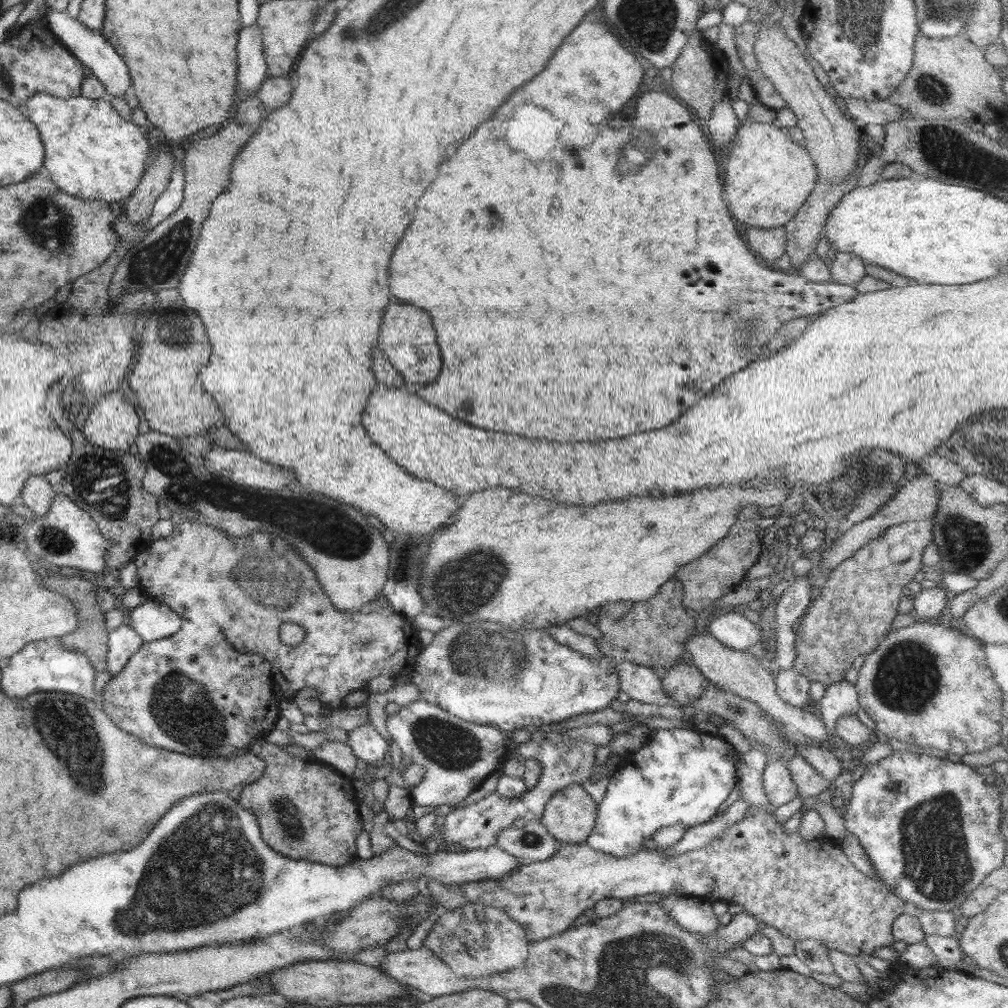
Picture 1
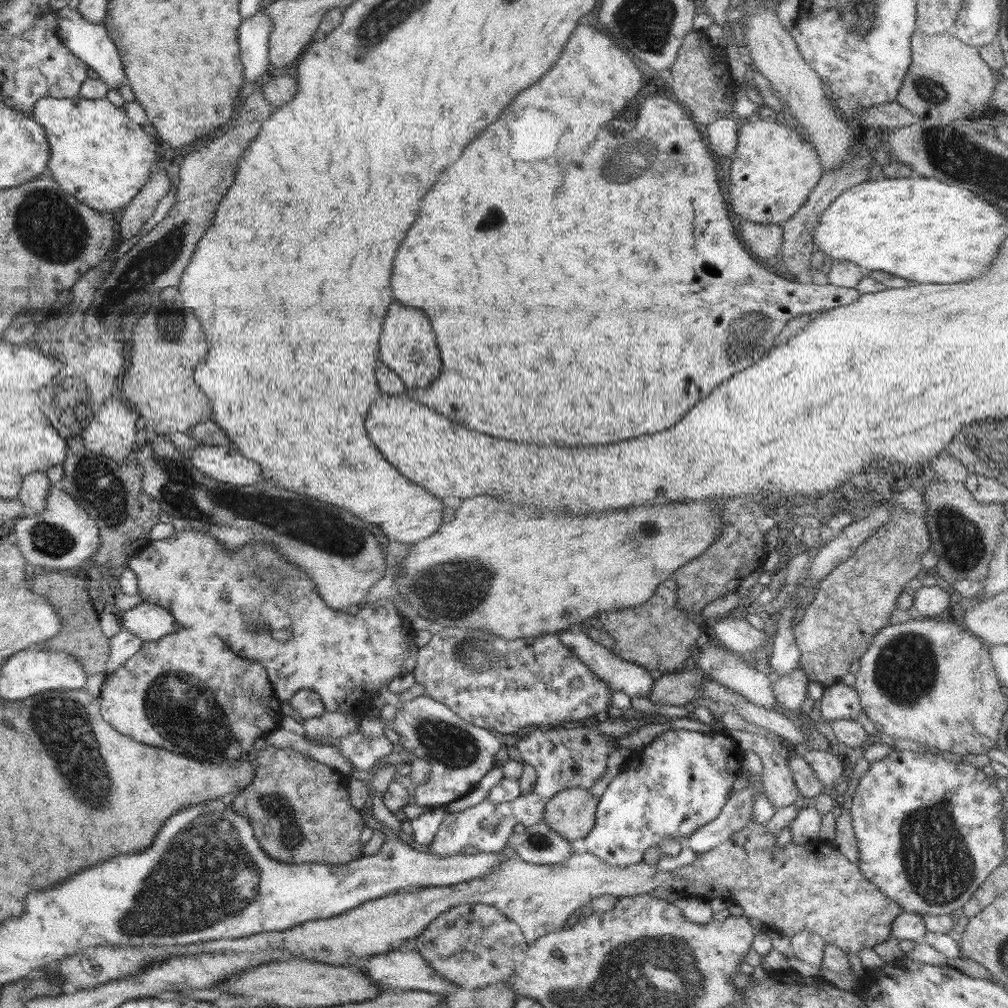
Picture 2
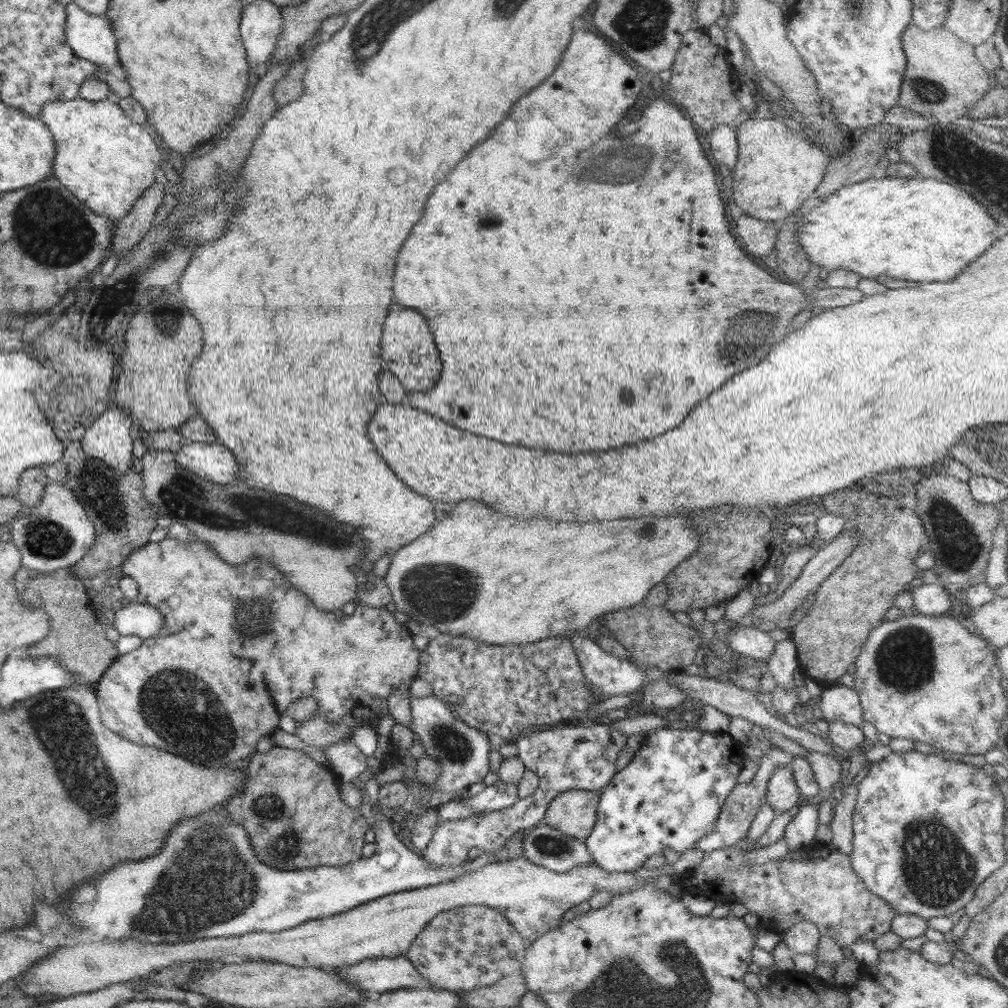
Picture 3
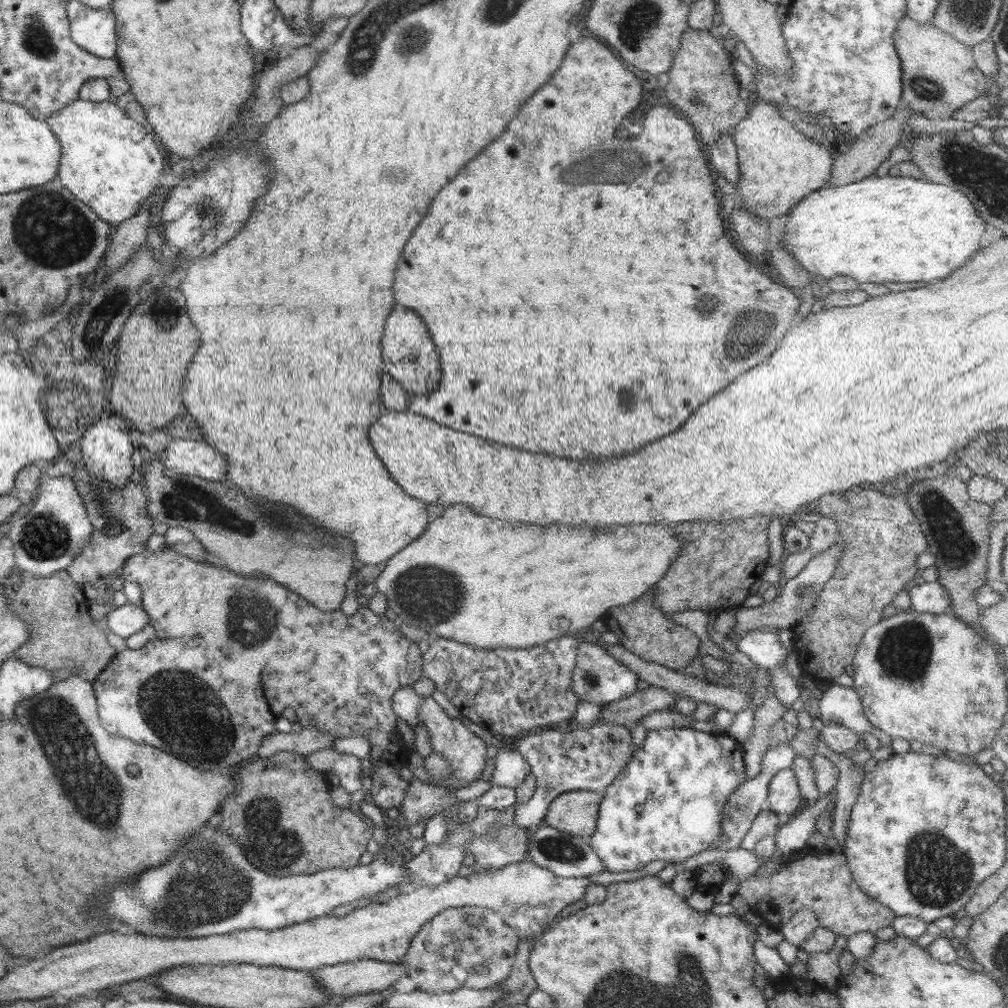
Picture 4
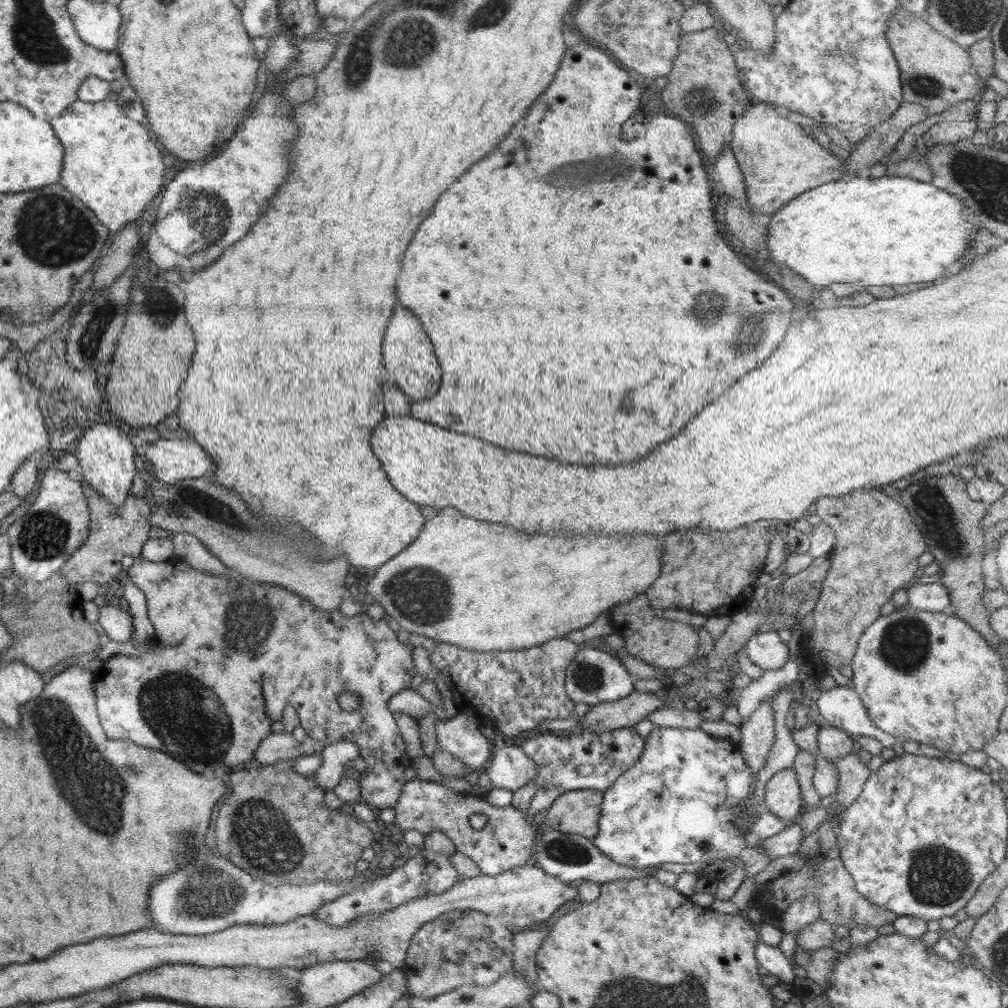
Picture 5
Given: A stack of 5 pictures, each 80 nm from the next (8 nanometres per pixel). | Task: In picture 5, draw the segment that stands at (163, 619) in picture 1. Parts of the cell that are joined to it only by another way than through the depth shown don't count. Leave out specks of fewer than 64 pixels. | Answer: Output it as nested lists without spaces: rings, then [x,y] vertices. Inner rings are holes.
[[[109,603],[99,608],[98,624],[110,639],[118,643],[126,643],[130,640],[135,620],[129,609],[126,611]]]

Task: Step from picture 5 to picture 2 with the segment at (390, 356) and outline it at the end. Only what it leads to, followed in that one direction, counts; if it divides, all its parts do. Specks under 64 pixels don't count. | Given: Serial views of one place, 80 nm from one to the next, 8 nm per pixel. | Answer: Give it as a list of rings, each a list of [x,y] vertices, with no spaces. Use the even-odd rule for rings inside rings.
[[[391,304],[385,318],[380,336],[379,358],[398,375],[406,389],[430,387],[440,375],[442,361],[440,346],[429,318],[424,311],[403,304]]]

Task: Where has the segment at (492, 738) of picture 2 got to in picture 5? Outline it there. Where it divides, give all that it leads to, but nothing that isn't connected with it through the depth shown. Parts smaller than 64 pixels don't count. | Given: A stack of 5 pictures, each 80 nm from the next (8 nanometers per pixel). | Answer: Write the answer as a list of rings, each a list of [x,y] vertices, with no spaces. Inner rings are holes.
[[[458,713],[438,721],[435,729],[440,749],[459,758],[473,773],[473,778],[484,770],[486,760],[491,758],[491,733],[480,726],[475,716]]]

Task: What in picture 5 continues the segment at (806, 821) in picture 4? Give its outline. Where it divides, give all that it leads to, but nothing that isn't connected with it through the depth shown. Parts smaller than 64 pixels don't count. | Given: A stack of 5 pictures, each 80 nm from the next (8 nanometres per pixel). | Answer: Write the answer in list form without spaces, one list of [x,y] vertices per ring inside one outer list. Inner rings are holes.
[[[798,819],[791,826],[782,829],[776,836],[765,838],[759,842],[759,846],[764,847],[761,856],[764,856],[768,862],[778,857],[798,854],[800,843],[806,838],[803,828],[799,825]]]

